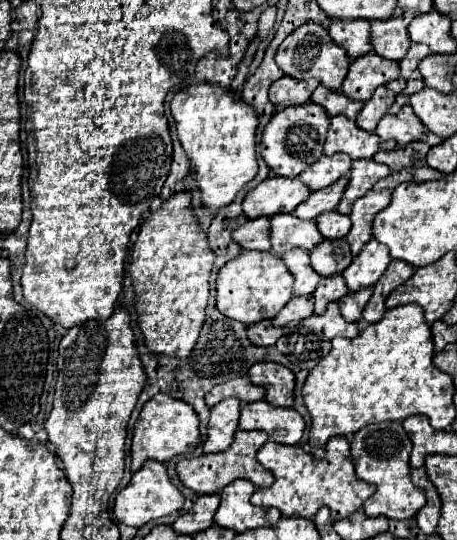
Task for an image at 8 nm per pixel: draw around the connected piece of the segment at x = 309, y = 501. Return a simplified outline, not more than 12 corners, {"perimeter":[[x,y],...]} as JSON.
{"perimeter":[[346,437],[324,459],[266,441],[258,461],[274,475],[252,505],[312,519],[358,511],[376,487],[356,477]]}

